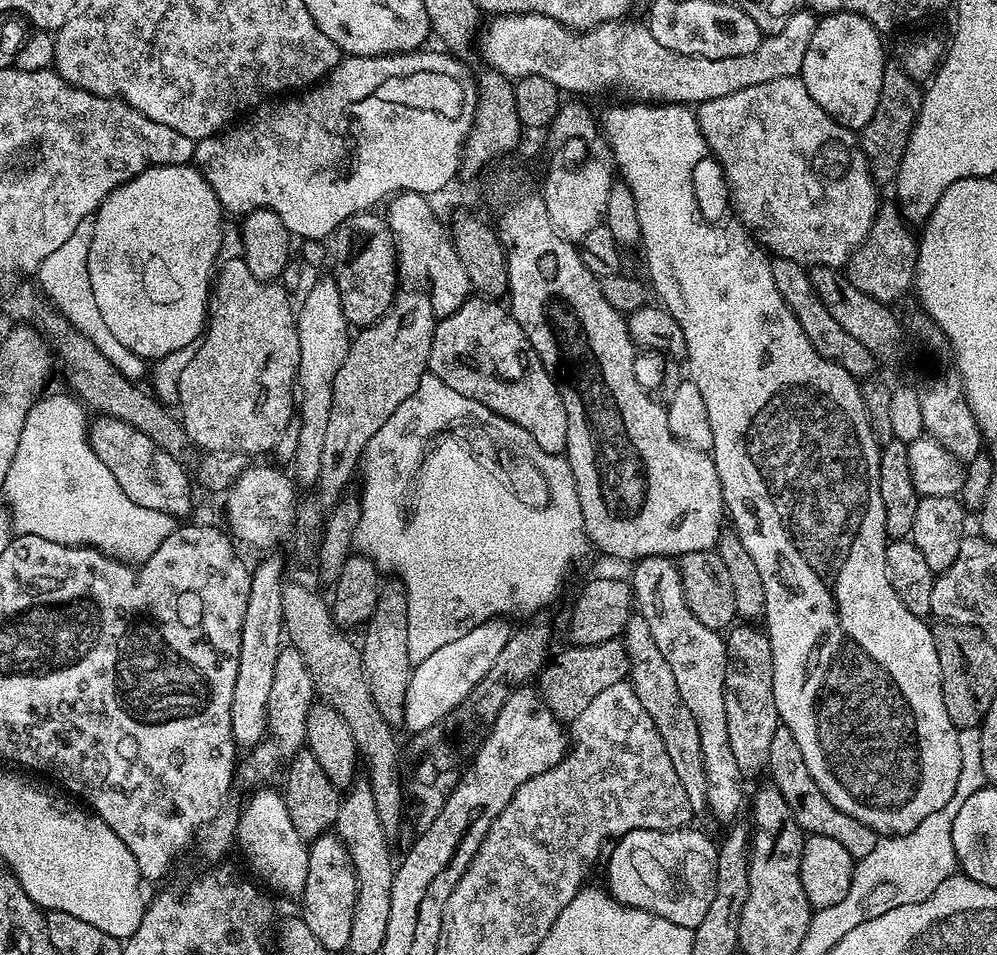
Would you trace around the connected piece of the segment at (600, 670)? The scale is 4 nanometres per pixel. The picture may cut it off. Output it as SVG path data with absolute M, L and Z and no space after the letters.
M620 640L598 642L594 646L568 646L560 657L553 659L538 677L538 691L548 709L562 722L571 722L602 694L618 682L628 680L628 655Z

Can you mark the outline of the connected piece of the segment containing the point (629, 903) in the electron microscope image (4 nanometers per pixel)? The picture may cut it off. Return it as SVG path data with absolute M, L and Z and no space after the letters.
M685 826L674 832L658 830L638 830L627 832L611 845L608 856L608 884L606 891L619 904L628 908L642 908L644 911L666 918L678 926L696 929L698 922L706 918L710 902L714 902L714 878L716 877L716 849L708 836L695 832L695 827Z

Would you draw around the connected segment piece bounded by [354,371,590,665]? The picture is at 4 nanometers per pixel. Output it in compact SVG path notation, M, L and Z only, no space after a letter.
M427 371L418 382L418 390L370 438L362 461L364 485L358 490L361 517L354 548L359 555L373 560L381 573L394 574L395 579L404 583L408 599L408 649L413 665L421 664L434 650L454 642L454 638L462 638L482 622L512 615L532 618L543 613L540 611L559 594L568 567L590 548L579 510L550 512L546 508L531 509L523 502L516 504L492 476L467 467L454 469L452 476L448 472L441 476L416 476L416 468L424 468L420 464L424 440L440 424L448 424L448 416L480 416L480 420L500 424L500 416L494 410L474 402L474 398L466 398L466 394L458 394L442 378Z

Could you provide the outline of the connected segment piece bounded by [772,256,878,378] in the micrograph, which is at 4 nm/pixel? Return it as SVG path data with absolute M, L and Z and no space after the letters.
M778 256L772 260L772 273L774 274L774 286L778 286L778 294L782 294L786 306L790 306L794 318L798 318L798 326L802 326L806 338L810 338L810 346L814 346L814 350L818 350L818 354L822 354L822 358L842 366L842 370L846 370L851 376L871 377L875 373L872 371L878 366L878 359L869 350L866 350L866 347L862 346L862 343L858 342L853 335L846 334L845 330L834 322L833 316L819 300L819 296L811 284L809 269L798 262L790 262L790 258Z

